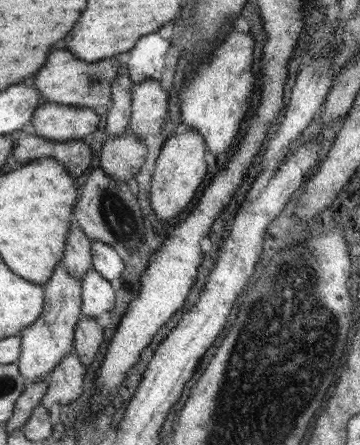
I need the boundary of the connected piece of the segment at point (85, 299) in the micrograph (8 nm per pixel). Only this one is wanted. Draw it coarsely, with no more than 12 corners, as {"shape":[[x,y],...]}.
{"shape":[[95,269],[81,282],[81,313],[101,318],[115,288]]}

